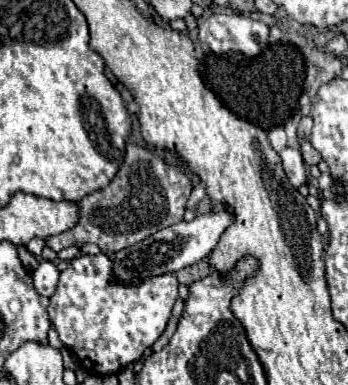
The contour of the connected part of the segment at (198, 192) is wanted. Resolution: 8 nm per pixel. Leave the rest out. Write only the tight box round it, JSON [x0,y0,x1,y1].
[187,181,207,209]

